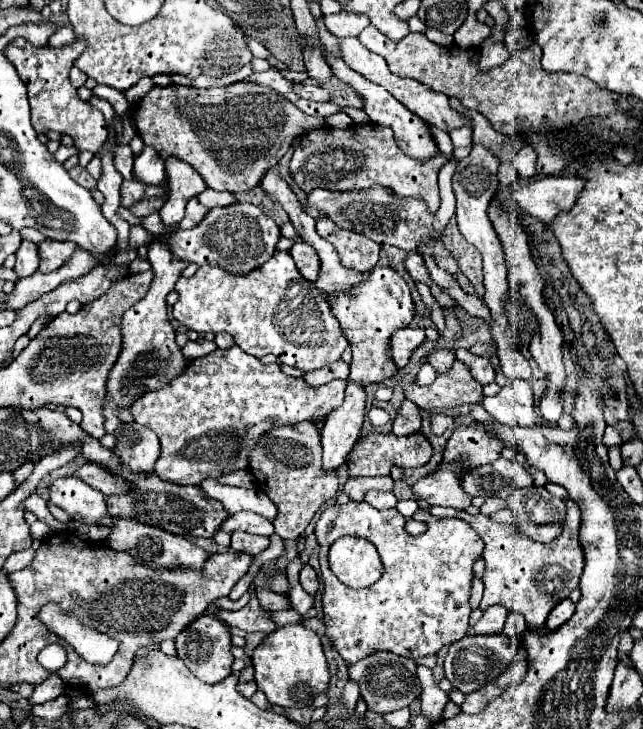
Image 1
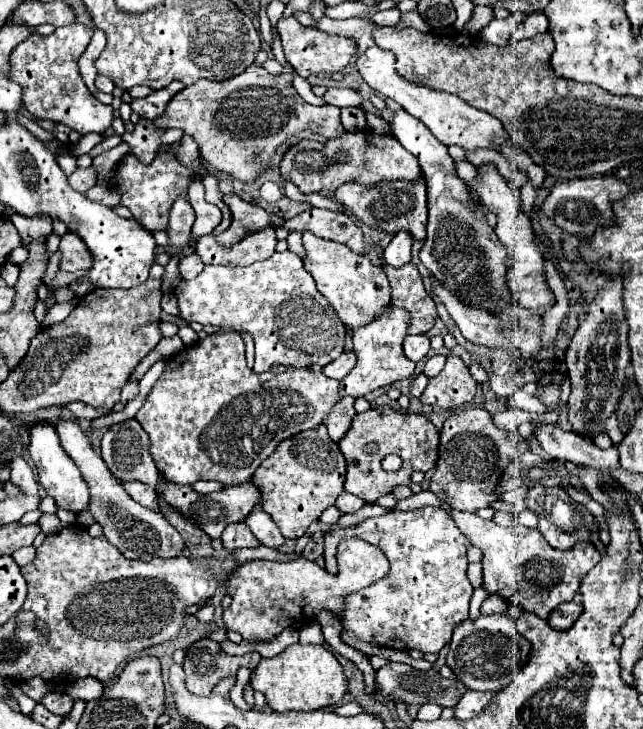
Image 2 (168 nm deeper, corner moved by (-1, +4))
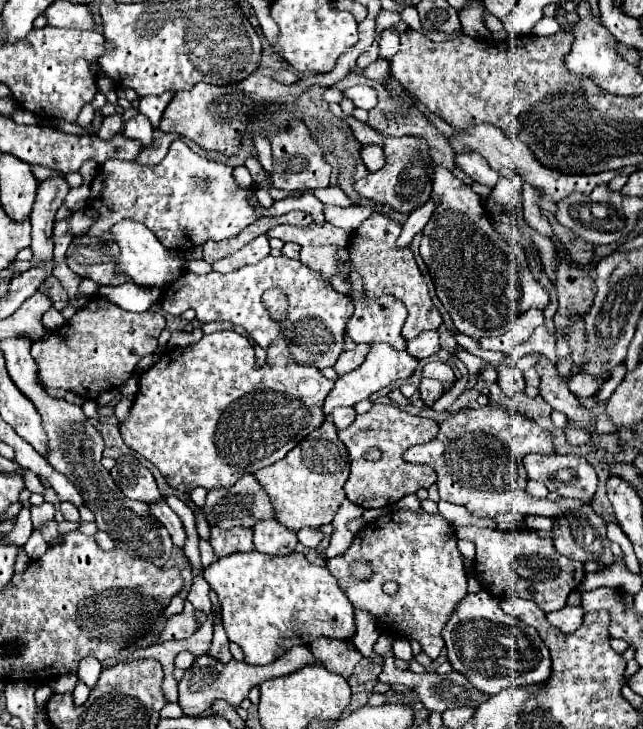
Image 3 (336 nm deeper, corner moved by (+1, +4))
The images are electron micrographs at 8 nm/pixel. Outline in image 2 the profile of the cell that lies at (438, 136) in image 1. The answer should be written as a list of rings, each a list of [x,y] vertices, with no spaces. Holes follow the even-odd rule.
[[[462,160],[462,162],[456,162],[456,170],[458,170],[458,176],[464,180],[464,182],[472,182],[476,178],[476,166],[472,166],[470,162]]]

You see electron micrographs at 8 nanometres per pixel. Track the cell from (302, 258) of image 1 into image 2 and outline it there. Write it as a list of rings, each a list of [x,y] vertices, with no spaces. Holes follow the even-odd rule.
[[[292,232],[286,242],[288,242],[288,250],[290,250],[290,252],[298,254],[300,258],[304,258],[304,246],[302,246],[302,234],[300,234],[300,232],[298,232],[298,234]]]

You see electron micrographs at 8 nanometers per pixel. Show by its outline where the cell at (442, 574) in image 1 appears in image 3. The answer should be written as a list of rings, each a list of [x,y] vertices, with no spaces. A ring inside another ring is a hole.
[[[398,510],[398,520],[394,514],[384,514],[372,524],[366,524],[352,540],[350,548],[328,560],[326,568],[346,586],[346,594],[356,610],[366,610],[378,630],[392,638],[412,638],[420,642],[422,652],[430,658],[438,658],[444,648],[442,628],[452,616],[458,602],[468,594],[464,558],[456,546],[454,528],[440,514],[428,514],[426,510]],[[354,560],[372,562],[374,574],[370,580],[360,584],[350,582],[350,564]],[[388,580],[398,582],[396,596],[382,592],[382,584]]]

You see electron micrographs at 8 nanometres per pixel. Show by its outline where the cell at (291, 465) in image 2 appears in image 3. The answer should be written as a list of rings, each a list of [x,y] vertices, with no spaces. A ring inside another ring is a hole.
[[[326,420],[318,430],[310,432],[300,444],[296,444],[280,462],[258,470],[254,476],[270,496],[274,518],[292,532],[298,532],[306,526],[318,528],[332,522],[338,506],[346,498],[342,486],[348,480],[348,472],[348,450],[338,440],[336,426]]]

